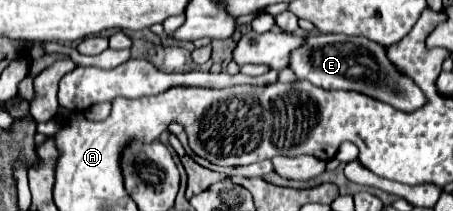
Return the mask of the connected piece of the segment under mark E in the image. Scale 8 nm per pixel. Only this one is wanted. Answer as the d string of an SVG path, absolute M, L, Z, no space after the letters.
M319 34L309 36L305 46L293 52L291 56L291 70L299 80L307 80L315 86L325 90L351 90L365 94L369 98L377 98L379 102L391 104L397 110L413 112L425 106L427 98L423 90L411 80L395 70L393 62L387 58L385 46L359 36L345 36L345 34Z

